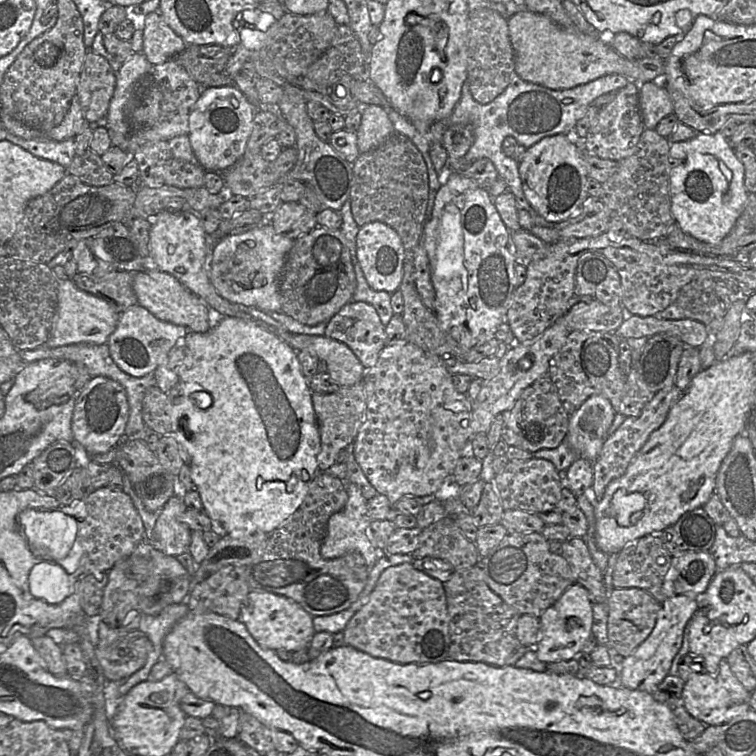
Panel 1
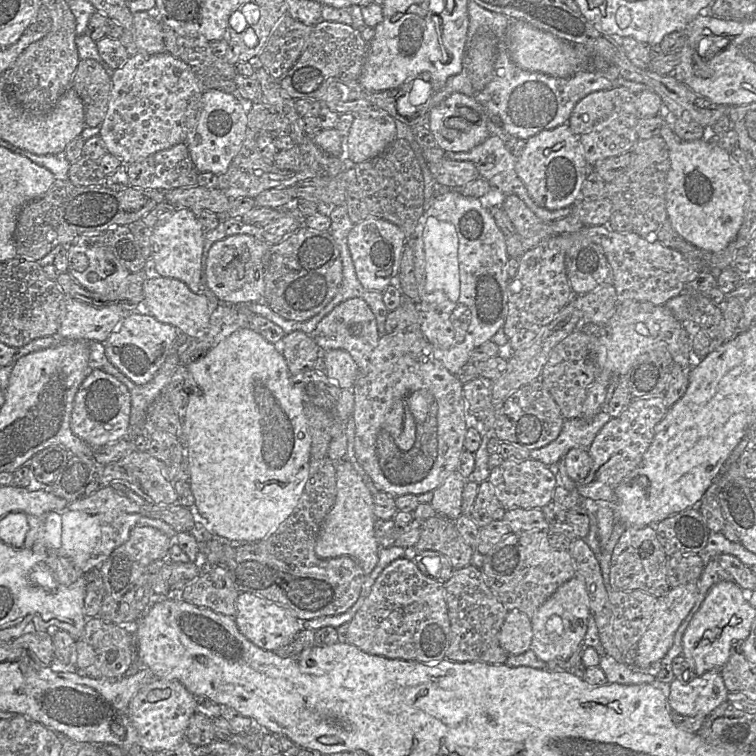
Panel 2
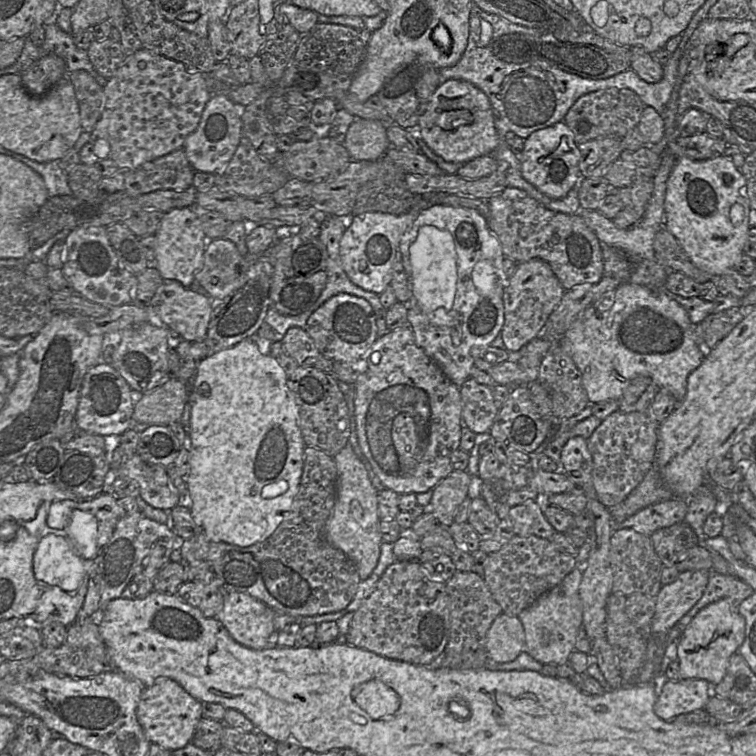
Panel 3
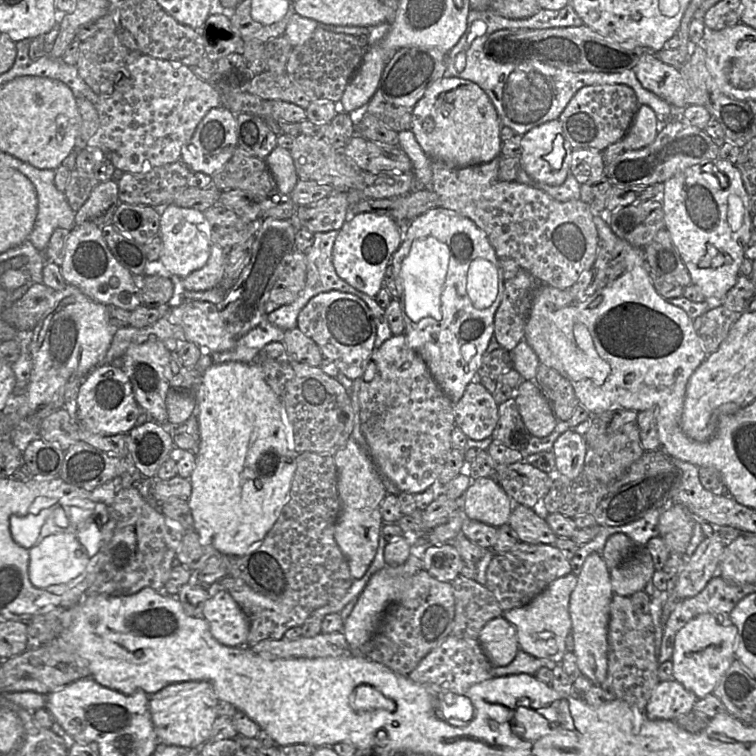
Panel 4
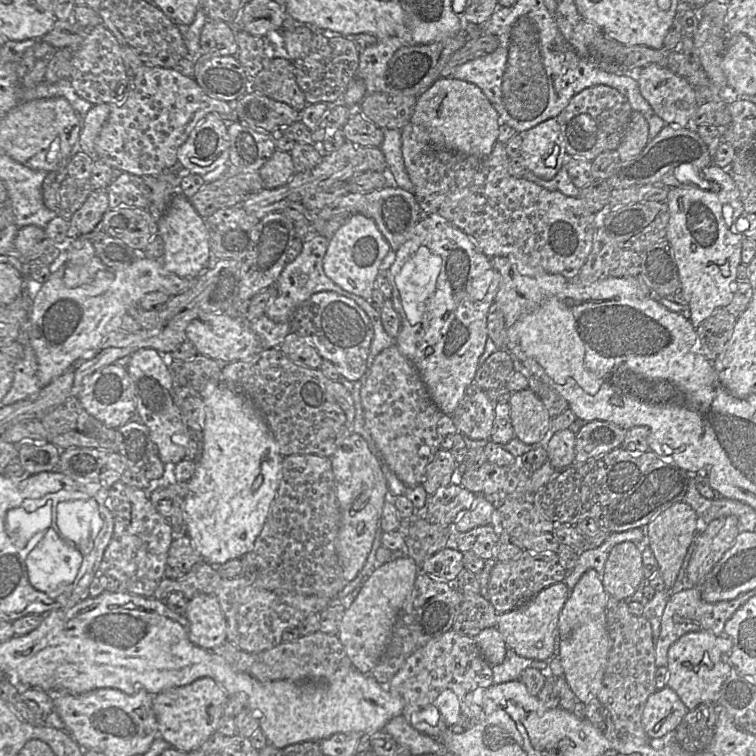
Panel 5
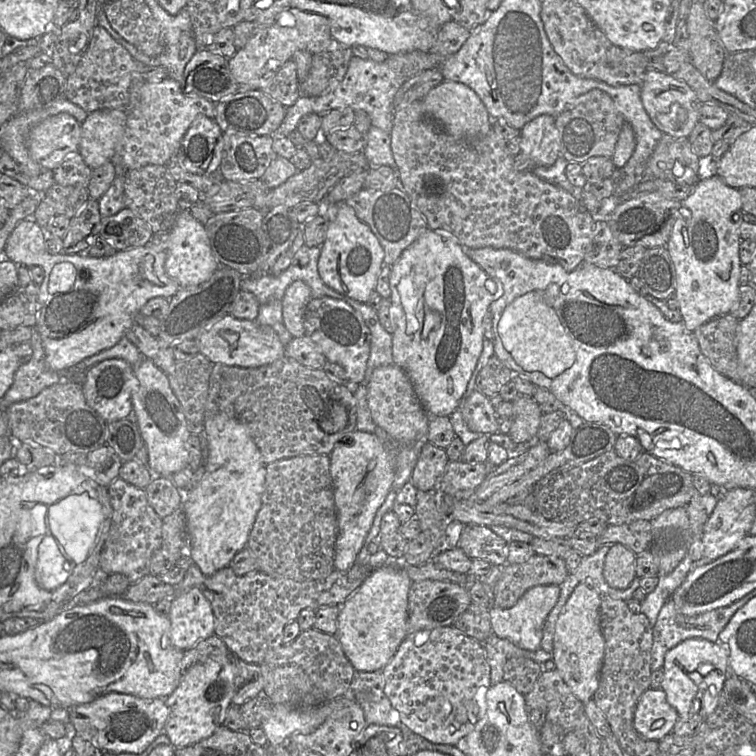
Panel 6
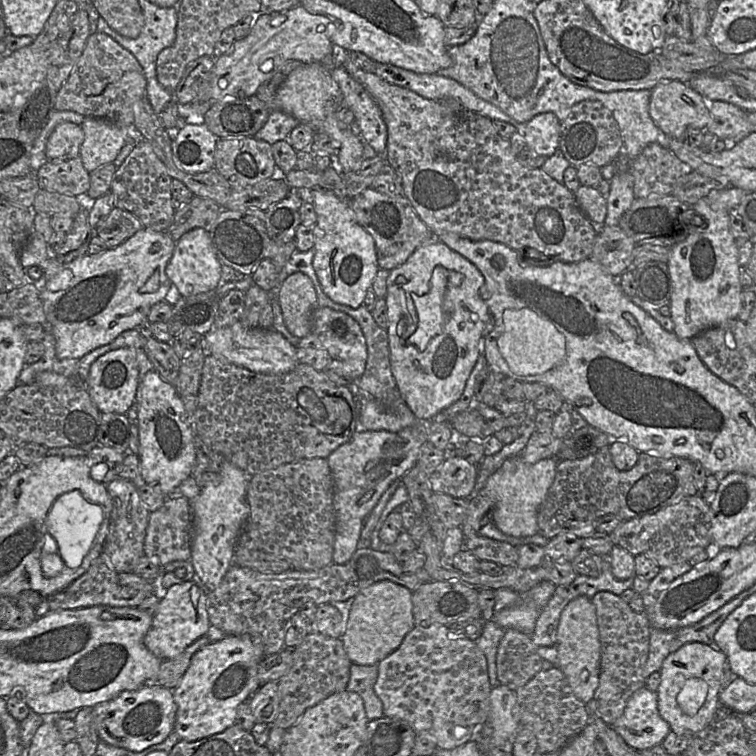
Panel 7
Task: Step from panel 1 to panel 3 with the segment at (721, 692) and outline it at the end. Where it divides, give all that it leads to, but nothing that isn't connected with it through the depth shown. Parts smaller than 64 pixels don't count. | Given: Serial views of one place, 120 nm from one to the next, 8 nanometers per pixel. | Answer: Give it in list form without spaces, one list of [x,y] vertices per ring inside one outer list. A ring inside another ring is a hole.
[[[678,679],[667,681],[654,704],[655,714],[670,720],[680,714],[704,709],[709,698],[716,696],[714,685],[704,679]]]

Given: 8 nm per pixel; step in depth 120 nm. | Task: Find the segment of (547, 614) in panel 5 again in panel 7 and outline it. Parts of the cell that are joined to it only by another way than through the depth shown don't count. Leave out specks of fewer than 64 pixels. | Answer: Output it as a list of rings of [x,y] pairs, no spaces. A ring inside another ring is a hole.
[[[544,580],[519,595],[516,605],[494,613],[492,621],[503,629],[516,629],[531,635],[536,626],[537,618],[553,596],[556,585]]]

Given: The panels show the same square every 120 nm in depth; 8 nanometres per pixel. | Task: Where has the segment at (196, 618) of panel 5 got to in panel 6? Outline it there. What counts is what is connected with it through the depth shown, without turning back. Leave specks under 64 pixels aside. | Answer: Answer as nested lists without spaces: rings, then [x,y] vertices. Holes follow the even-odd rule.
[[[193,587],[172,599],[168,614],[172,645],[187,651],[197,643],[215,635],[215,616],[203,592]]]

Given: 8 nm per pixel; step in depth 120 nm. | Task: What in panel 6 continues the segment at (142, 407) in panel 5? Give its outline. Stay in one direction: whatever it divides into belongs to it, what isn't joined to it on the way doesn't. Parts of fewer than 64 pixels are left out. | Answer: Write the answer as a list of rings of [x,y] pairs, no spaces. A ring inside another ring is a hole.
[[[143,358],[134,366],[133,409],[143,442],[148,447],[148,467],[162,477],[173,474],[189,464],[190,432],[182,407],[175,397],[167,375],[152,360]]]

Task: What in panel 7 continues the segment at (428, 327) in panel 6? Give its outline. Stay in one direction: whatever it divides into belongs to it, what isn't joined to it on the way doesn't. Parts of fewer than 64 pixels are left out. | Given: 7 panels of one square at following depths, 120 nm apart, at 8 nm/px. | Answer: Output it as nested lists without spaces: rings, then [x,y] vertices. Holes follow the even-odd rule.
[[[434,238],[429,243],[425,243],[418,247],[402,265],[390,270],[389,276],[387,278],[387,294],[385,299],[387,305],[387,334],[391,372],[402,399],[418,420],[432,420],[432,418],[436,417],[461,397],[469,375],[473,370],[479,356],[479,340],[482,337],[482,332],[489,316],[489,308],[486,303],[488,298],[489,292],[486,288],[485,280],[478,268],[469,260],[453,251],[436,238]],[[408,294],[410,294],[412,297],[416,308],[418,318],[417,324],[414,323],[407,310]]]

